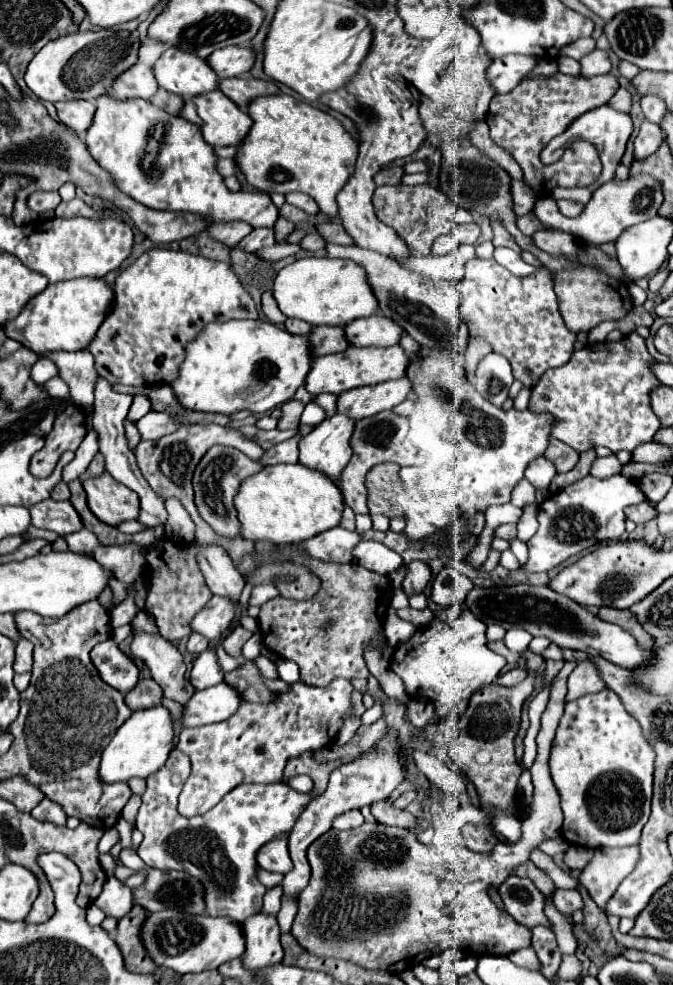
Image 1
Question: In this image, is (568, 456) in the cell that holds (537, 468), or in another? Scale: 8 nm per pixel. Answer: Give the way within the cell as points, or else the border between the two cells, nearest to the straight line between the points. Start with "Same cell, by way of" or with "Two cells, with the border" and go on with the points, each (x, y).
Two cells, with the border (544, 454), (546, 457), (551, 458), (551, 460), (556, 464), (556, 469), (559, 472)

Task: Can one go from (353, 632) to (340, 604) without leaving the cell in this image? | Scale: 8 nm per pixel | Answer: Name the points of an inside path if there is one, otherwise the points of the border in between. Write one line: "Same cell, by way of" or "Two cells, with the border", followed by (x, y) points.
Same cell, by way of (348, 617)

